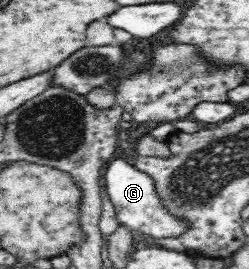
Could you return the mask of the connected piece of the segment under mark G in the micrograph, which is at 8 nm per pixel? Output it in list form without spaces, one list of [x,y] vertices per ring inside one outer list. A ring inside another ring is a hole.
[[[125,160],[110,162],[105,170],[105,184],[109,200],[115,209],[115,216],[121,225],[158,238],[180,237],[188,229],[186,218],[171,216],[161,204],[155,190],[155,181],[148,174],[137,170]]]

